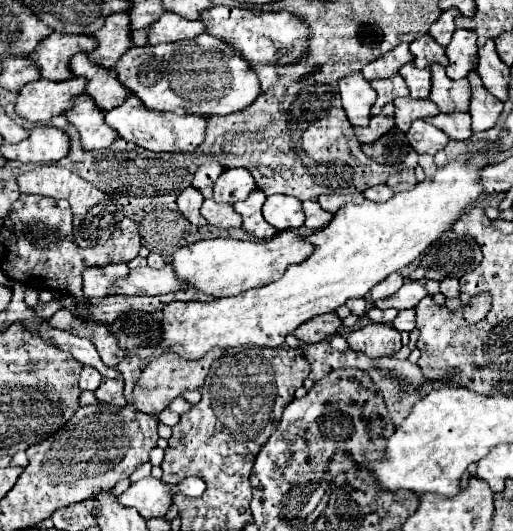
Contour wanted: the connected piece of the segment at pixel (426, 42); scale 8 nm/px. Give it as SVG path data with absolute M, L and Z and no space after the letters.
M423 34L421 38L415 38L411 42L411 52L415 56L413 64L417 68L427 68L433 62L447 66L447 56L445 56L445 48L441 44L437 44L429 34Z

